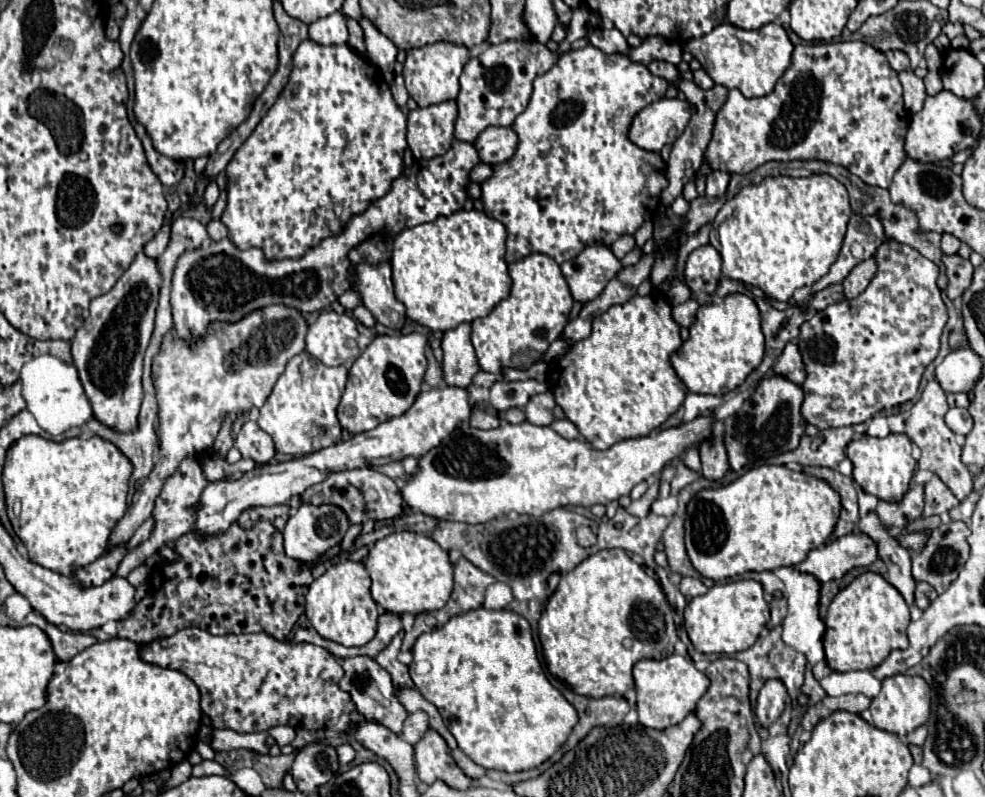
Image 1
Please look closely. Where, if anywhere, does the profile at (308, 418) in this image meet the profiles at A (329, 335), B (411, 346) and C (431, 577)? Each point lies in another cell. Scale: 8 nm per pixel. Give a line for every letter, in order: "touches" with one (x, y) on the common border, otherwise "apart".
A: touches (323, 362)
B: touches (340, 399)
C: apart

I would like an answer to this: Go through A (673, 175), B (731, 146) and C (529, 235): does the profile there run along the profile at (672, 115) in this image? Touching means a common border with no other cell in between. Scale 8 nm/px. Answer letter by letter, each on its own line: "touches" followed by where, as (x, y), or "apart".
A: touches (687, 122)
B: apart
C: touches (630, 123)

